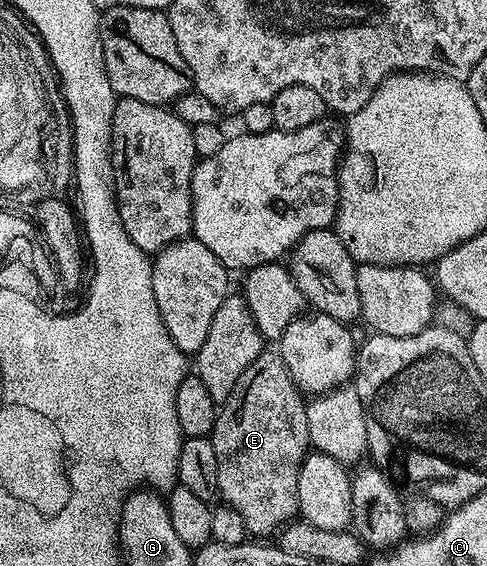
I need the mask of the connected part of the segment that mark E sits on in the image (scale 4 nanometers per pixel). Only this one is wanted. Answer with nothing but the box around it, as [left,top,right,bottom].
[210,350,310,538]

